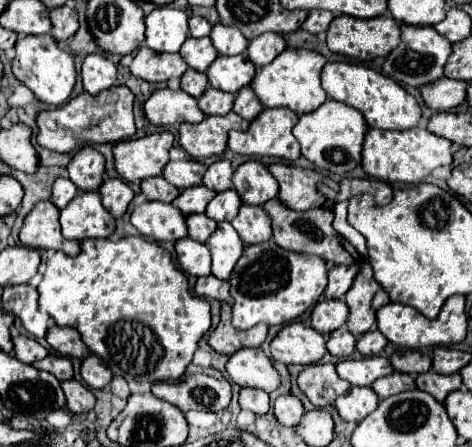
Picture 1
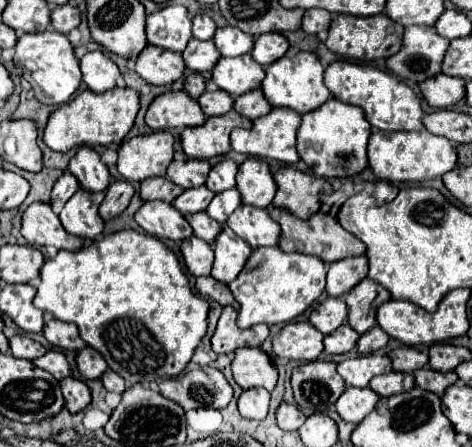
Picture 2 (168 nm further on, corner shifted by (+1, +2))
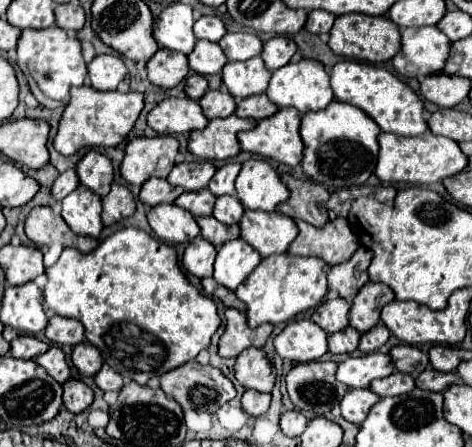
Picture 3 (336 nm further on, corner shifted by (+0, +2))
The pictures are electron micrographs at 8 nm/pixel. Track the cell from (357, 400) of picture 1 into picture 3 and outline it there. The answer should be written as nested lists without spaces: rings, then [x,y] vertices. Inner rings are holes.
[[[349,389],[341,401],[341,415],[347,421],[359,425],[377,401],[379,401],[379,397],[373,395],[373,391],[369,391],[369,389]]]

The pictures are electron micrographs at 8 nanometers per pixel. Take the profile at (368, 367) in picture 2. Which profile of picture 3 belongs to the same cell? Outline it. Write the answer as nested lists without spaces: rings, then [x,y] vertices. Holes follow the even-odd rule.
[[[367,353],[361,357],[349,357],[337,367],[337,379],[347,387],[369,387],[373,379],[387,377],[395,371],[395,365],[385,353]]]

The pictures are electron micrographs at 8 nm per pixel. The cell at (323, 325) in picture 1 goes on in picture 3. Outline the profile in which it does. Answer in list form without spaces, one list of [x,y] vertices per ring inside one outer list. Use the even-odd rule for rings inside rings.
[[[337,297],[337,299],[323,301],[315,309],[311,319],[323,331],[327,331],[331,335],[331,333],[337,333],[337,331],[341,331],[341,329],[345,329],[349,325],[349,317],[347,315],[349,315],[349,303],[345,299],[341,299],[341,297]]]

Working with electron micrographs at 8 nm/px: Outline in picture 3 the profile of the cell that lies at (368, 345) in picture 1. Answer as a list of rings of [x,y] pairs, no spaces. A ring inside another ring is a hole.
[[[377,323],[377,327],[373,327],[371,331],[361,335],[361,343],[359,343],[359,351],[361,353],[373,353],[377,351],[381,345],[387,343],[389,339],[389,329],[383,323]]]

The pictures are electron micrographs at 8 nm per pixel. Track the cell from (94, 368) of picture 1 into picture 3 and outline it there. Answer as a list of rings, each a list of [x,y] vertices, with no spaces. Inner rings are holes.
[[[83,341],[83,343],[73,347],[71,361],[77,367],[77,371],[81,375],[87,375],[87,377],[93,377],[101,369],[101,365],[103,365],[101,351],[97,347],[93,347],[91,343],[87,343],[87,341]]]

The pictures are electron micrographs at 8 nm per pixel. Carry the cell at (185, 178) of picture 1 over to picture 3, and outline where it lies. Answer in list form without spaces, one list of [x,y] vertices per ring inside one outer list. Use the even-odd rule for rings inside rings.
[[[191,161],[191,163],[177,163],[167,181],[173,185],[183,187],[185,191],[199,191],[205,189],[215,173],[215,165],[211,161]]]

